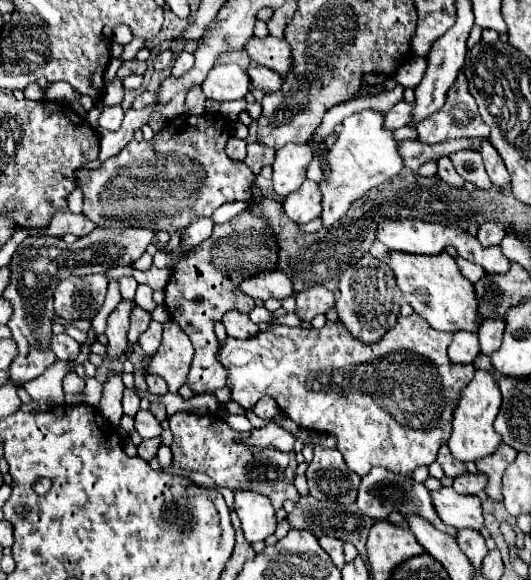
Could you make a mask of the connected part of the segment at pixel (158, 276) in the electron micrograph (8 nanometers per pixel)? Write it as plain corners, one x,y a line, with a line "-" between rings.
120,266
120,268
108,270
106,274
108,274
108,278
116,278
116,280
120,280
122,276
132,276
132,278
136,278
136,282
148,284
152,290
162,290
170,278
170,268
152,266
150,270
138,270
134,266
124,266
124,268

